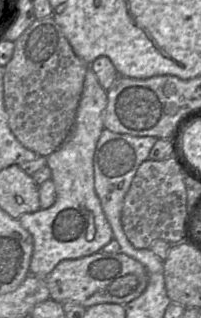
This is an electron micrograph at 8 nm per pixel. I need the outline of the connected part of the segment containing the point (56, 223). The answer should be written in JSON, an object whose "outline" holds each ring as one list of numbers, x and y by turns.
{"outline":[[89,65,73,127,61,146,46,157,47,166,52,171,51,179,56,187,56,201,48,209,26,213,18,219,33,238,30,275,46,277,62,260,100,252,113,239,112,228,94,186,94,154,105,128,106,106,107,90,100,85]]}

